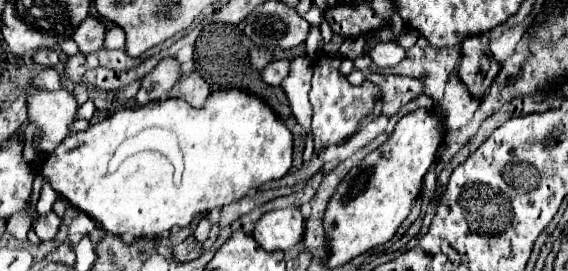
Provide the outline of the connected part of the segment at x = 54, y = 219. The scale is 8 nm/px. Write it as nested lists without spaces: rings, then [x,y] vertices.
[[[50,212],[46,216],[40,216],[38,224],[34,226],[34,232],[38,234],[38,238],[42,242],[52,242],[60,230],[60,224],[62,224],[62,220],[54,212]]]

